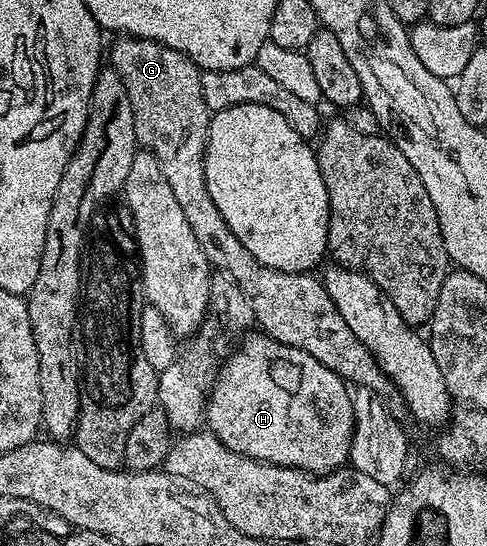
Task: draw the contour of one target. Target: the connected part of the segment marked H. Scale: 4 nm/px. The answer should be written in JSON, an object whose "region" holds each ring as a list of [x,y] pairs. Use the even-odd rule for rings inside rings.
{"region":[[[266,332],[259,333],[250,335],[241,344],[240,350],[233,352],[232,359],[221,365],[208,395],[206,407],[207,429],[215,438],[222,440],[222,444],[226,444],[234,452],[256,458],[259,462],[273,462],[276,466],[298,468],[311,474],[333,474],[336,470],[347,467],[352,456],[352,432],[356,428],[356,417],[352,411],[352,394],[350,393],[349,383],[339,378],[330,368],[326,368],[326,364],[322,364],[314,356],[310,356],[310,352],[306,352],[302,348],[287,346],[270,337]]]}

